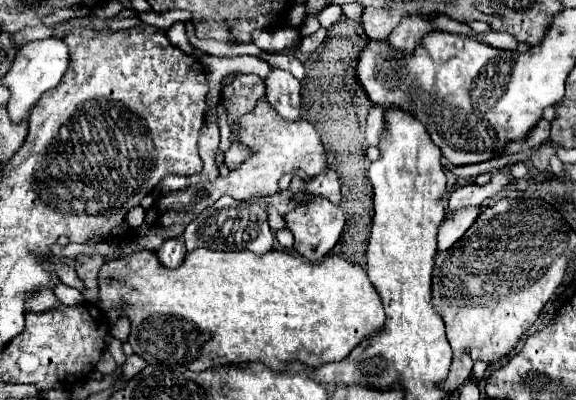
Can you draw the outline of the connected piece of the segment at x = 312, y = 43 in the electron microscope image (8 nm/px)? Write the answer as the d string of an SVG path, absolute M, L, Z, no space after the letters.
M320 27L315 33L302 39L298 50L302 53L312 54L324 42L326 36L327 30Z

